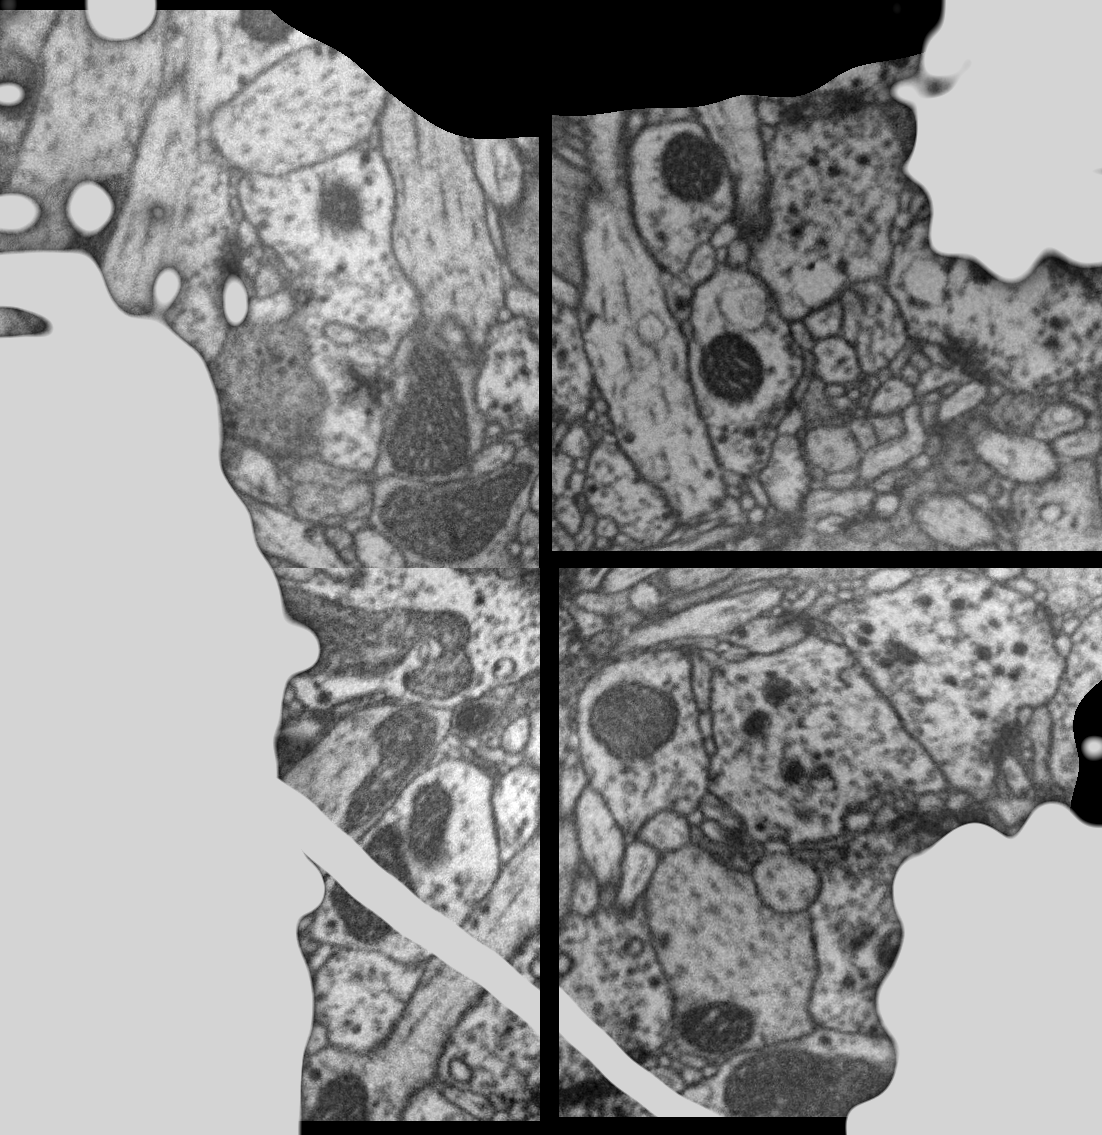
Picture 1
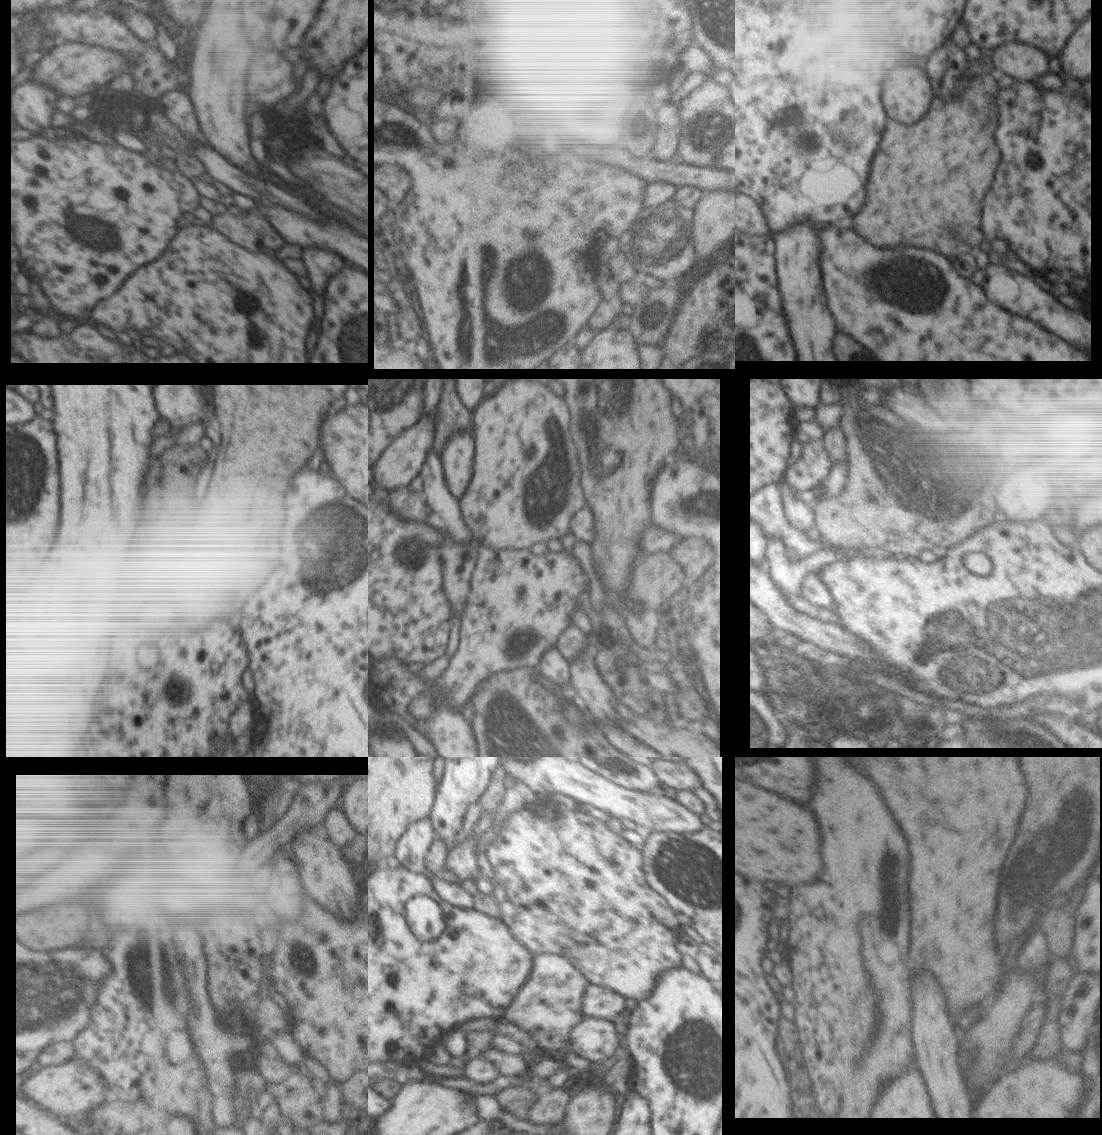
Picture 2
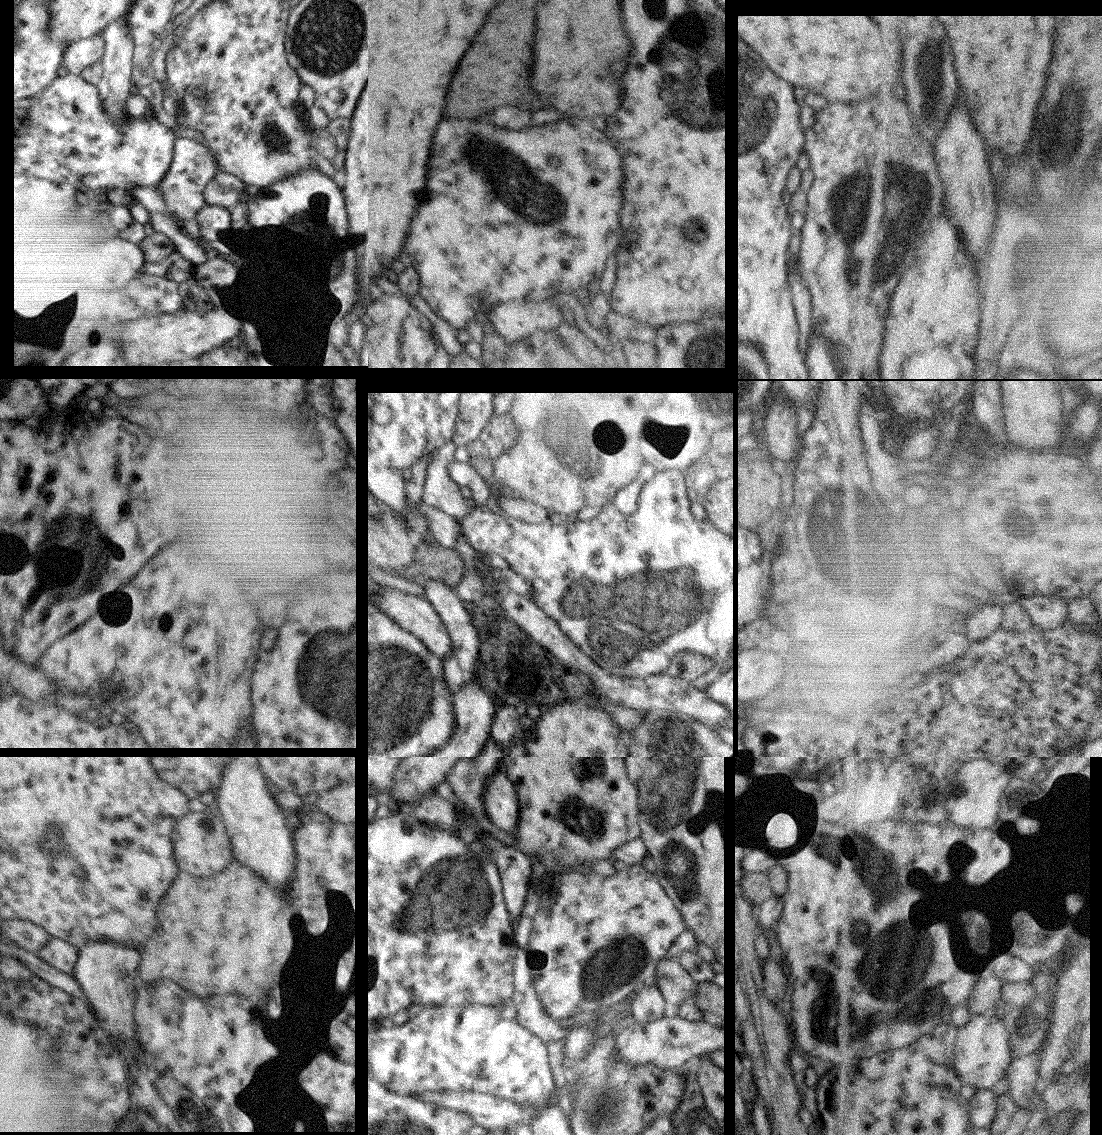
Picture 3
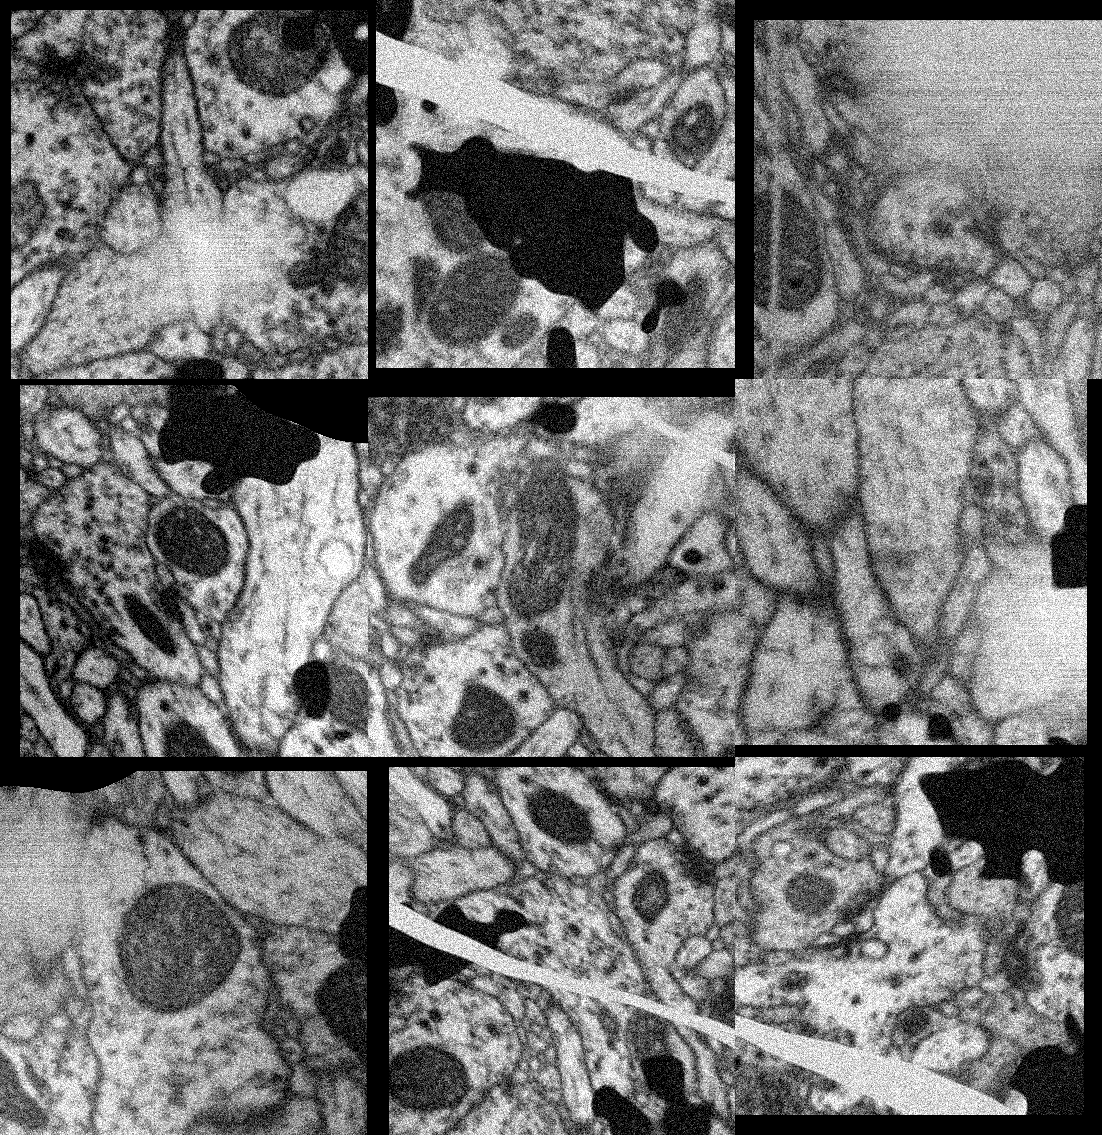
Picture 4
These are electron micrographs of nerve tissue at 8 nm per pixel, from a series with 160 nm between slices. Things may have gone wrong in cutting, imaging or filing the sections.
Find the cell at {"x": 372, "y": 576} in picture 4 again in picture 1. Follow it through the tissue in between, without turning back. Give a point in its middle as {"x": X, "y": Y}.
{"x": 517, "y": 797}

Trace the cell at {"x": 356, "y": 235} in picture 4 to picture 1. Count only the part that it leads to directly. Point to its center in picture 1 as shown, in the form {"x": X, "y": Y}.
{"x": 609, "y": 1009}

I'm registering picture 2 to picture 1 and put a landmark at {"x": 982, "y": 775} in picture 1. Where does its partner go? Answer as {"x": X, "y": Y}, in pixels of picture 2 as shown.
{"x": 59, "y": 317}

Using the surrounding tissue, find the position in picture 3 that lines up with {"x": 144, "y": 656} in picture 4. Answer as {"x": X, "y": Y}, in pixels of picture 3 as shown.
{"x": 268, "y": 175}

